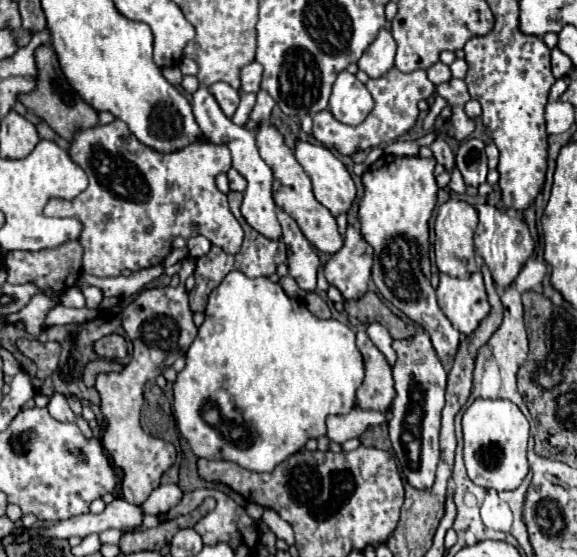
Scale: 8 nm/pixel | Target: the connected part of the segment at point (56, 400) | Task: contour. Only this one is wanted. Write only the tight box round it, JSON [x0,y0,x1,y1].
[48,394,74,422]

